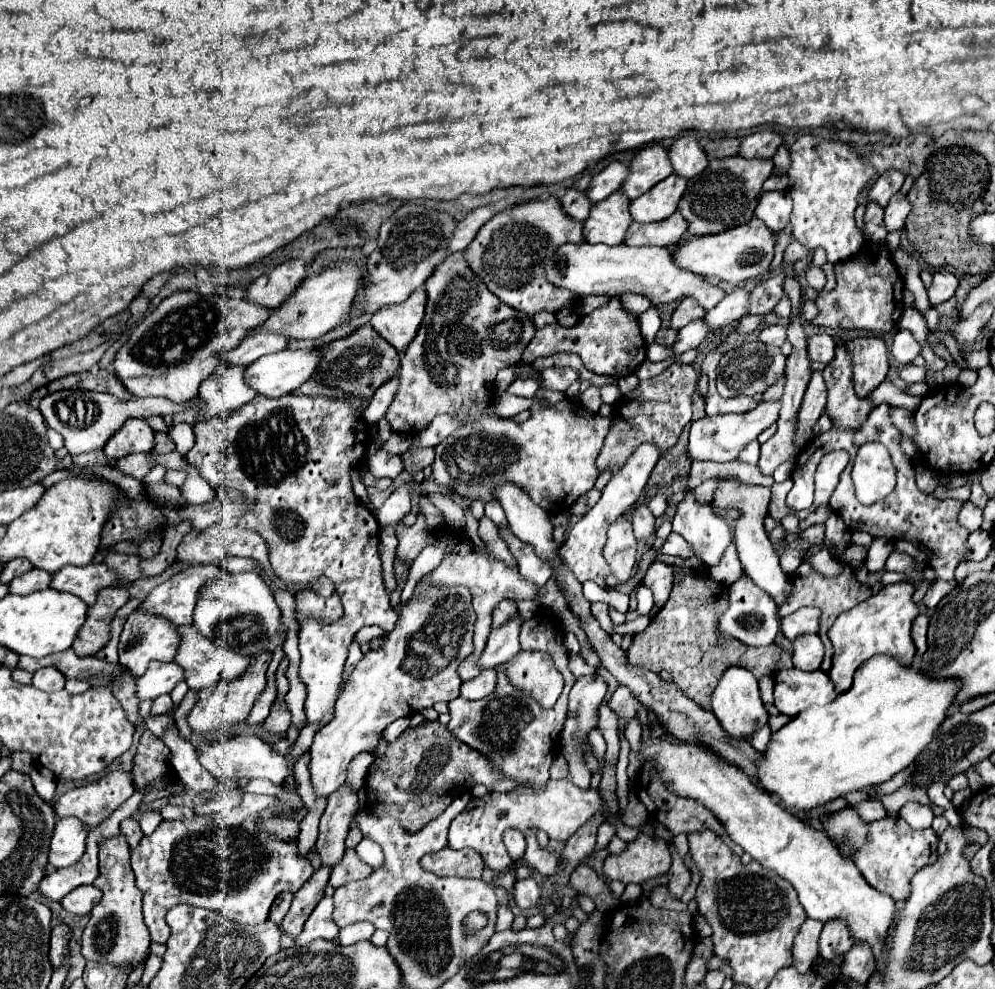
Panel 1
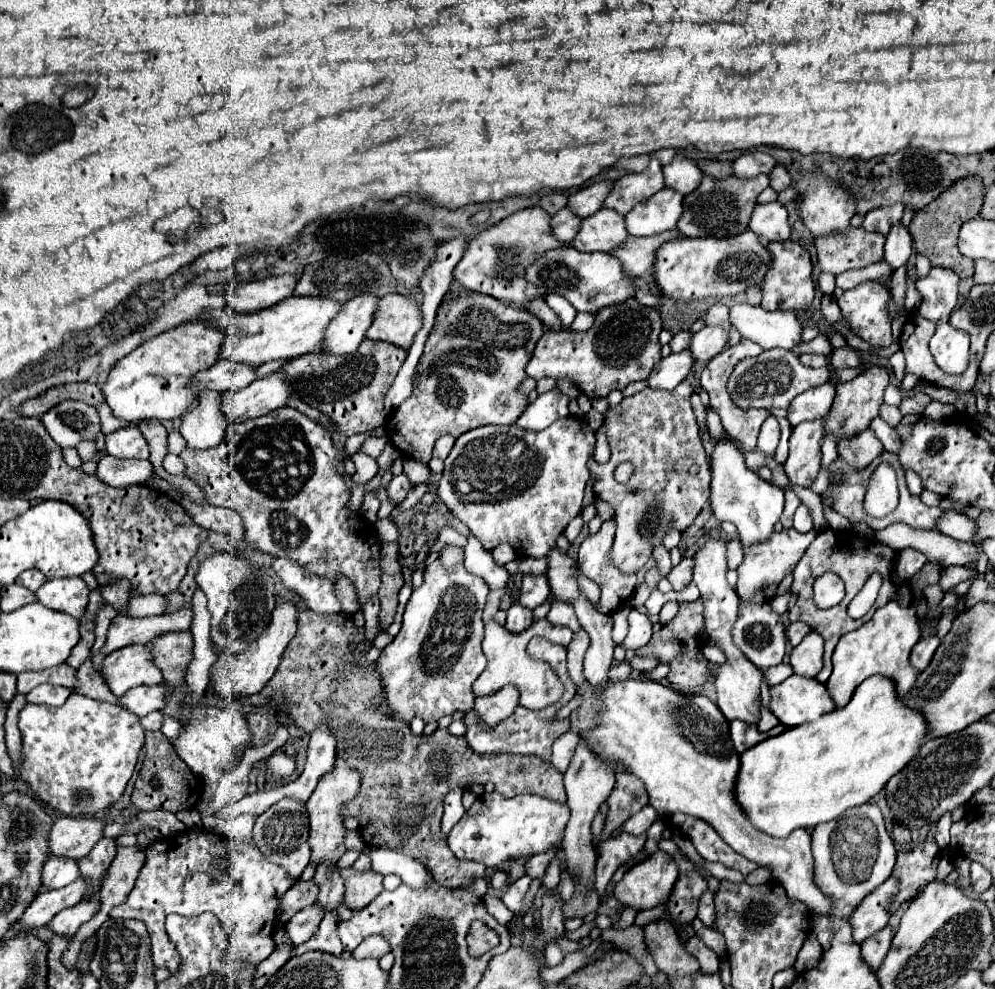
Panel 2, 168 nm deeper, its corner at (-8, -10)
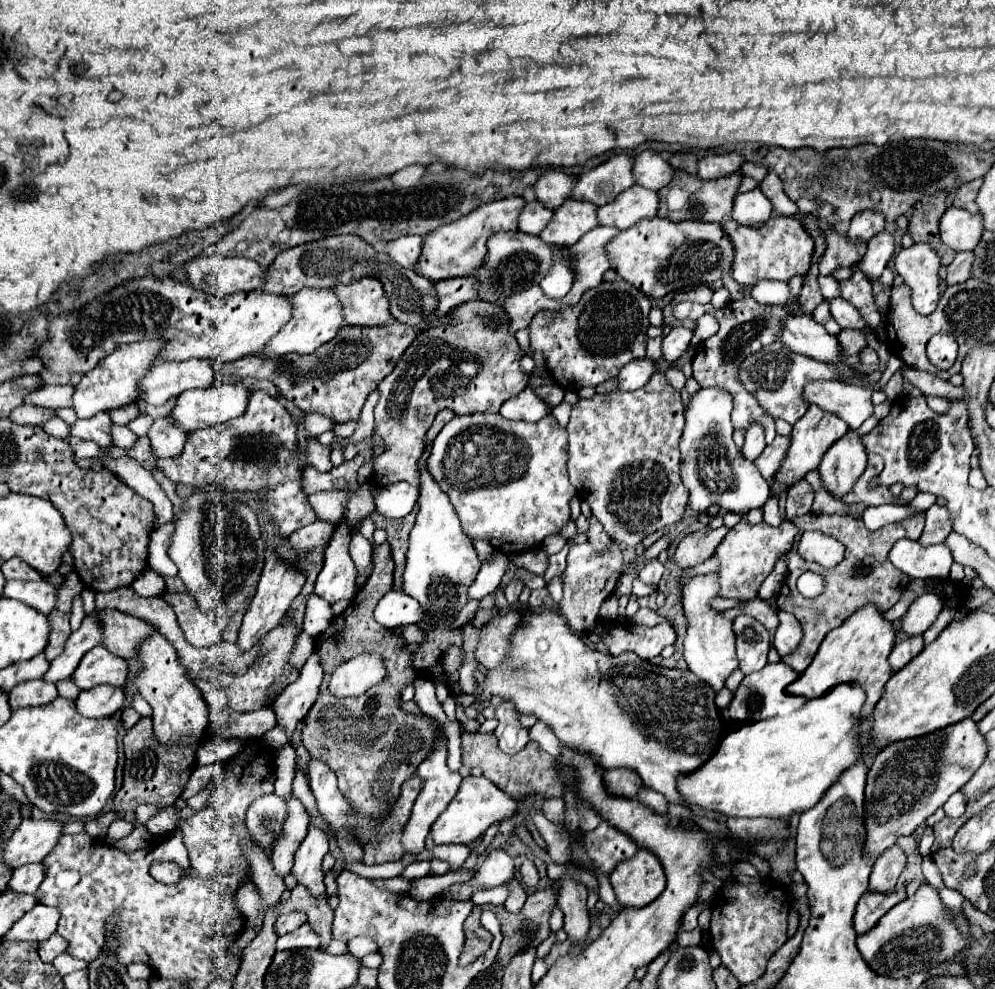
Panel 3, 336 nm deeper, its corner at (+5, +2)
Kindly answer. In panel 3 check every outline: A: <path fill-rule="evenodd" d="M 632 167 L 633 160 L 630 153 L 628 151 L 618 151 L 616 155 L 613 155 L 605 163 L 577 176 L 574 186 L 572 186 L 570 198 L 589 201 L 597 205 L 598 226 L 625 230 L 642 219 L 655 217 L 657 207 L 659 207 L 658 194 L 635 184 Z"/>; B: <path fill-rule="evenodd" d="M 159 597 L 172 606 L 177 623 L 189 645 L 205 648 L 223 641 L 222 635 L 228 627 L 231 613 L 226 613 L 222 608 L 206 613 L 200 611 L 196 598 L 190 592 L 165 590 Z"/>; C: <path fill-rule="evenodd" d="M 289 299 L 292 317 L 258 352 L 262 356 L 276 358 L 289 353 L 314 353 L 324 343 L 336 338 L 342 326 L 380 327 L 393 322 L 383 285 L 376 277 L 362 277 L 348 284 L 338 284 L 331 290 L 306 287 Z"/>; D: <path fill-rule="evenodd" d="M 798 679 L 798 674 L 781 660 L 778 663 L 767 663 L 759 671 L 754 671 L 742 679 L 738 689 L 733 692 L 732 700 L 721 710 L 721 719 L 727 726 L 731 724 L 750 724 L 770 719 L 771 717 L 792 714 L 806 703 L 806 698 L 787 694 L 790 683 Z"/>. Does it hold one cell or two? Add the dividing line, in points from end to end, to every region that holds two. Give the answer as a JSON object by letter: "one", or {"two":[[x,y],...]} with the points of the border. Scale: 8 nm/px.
{"A":{"two":[[634,184],[622,190],[610,201],[597,206]]},"B":"one","C":{"two":[[331,290],[339,301],[345,324]]},"D":"one"}

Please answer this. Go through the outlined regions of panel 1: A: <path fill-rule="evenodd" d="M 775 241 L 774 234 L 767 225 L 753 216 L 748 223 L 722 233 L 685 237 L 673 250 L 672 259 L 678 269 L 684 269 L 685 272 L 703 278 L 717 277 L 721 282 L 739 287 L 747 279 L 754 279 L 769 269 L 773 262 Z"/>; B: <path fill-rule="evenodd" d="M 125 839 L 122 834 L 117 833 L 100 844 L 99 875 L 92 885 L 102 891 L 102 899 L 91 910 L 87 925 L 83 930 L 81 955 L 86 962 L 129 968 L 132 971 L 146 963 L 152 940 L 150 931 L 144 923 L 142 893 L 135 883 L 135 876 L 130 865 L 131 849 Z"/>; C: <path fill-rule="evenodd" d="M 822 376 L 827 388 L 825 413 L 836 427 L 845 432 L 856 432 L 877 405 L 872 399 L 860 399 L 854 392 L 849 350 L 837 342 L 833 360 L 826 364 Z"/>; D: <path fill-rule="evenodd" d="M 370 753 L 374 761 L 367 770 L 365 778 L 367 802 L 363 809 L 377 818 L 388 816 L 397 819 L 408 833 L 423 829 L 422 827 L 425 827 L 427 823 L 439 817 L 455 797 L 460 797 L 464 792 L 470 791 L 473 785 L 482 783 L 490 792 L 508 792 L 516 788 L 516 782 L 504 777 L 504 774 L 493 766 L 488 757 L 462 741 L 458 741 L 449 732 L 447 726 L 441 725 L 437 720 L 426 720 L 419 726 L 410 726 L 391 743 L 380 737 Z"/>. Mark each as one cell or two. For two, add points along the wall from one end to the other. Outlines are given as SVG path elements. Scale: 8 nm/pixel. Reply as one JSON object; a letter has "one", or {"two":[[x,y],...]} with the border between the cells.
{"A":"one","B":"one","C":"one","D":"one"}

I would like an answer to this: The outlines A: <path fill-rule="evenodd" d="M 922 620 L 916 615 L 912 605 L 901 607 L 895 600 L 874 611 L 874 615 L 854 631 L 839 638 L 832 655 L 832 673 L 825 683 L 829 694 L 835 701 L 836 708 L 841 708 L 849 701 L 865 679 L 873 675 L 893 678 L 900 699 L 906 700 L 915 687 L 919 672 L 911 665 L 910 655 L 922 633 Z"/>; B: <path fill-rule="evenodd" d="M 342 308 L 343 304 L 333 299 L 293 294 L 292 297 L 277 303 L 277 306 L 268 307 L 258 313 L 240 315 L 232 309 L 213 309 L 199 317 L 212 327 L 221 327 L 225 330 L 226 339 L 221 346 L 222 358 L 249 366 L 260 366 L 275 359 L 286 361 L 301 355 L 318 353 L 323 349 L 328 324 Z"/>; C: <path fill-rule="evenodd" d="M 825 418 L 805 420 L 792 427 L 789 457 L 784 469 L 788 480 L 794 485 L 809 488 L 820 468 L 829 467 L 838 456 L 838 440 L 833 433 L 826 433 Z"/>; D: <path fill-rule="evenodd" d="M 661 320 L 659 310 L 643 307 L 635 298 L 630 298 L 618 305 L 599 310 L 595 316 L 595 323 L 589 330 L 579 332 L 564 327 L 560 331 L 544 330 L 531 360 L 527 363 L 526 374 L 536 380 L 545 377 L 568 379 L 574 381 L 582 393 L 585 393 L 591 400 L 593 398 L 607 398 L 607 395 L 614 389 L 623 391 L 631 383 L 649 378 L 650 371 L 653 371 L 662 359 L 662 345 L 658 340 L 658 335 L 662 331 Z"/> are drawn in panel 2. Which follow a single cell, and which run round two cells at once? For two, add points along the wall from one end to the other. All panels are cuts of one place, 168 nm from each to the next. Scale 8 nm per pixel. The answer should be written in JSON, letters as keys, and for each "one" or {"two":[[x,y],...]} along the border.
{"A":"one","B":"one","C":{"two":[[826,433],[821,440],[820,464],[822,466]]},"D":"one"}

